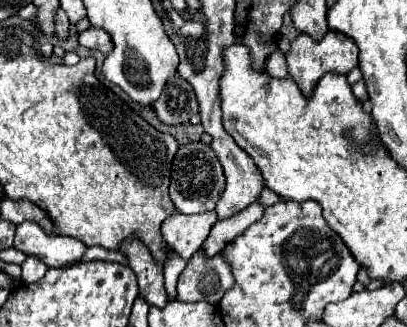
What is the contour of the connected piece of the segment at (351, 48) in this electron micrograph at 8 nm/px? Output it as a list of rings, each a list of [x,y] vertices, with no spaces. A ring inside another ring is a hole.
[[[327,30],[325,36],[321,40],[315,40],[311,38],[309,34],[305,32],[299,32],[293,40],[291,40],[291,46],[289,46],[289,52],[285,54],[287,58],[287,68],[289,68],[289,76],[297,82],[299,90],[303,94],[309,94],[313,90],[313,86],[317,84],[317,80],[325,74],[325,72],[337,72],[337,74],[347,74],[351,68],[355,68],[359,64],[359,50],[357,50],[357,44],[341,34],[341,32],[333,32],[333,30]]]

